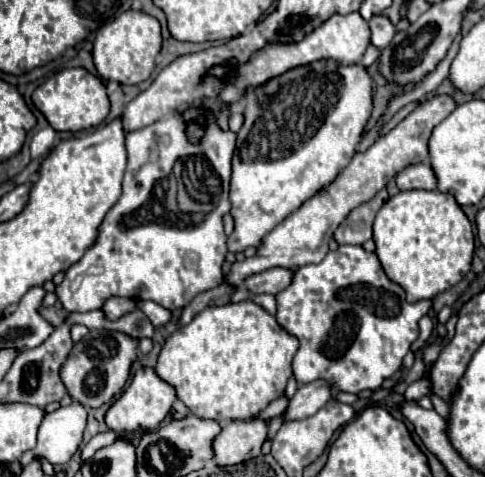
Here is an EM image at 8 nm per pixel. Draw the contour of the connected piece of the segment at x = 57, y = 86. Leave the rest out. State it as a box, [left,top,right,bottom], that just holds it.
[32,67,110,133]

